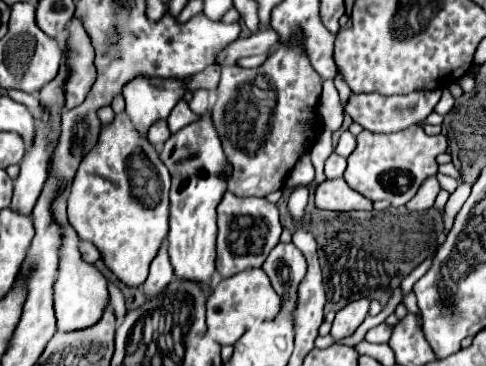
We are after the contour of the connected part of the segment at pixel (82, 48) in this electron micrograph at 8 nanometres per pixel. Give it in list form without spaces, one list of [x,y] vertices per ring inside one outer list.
[[[71,19],[67,35],[69,43],[65,43],[65,47],[69,47],[69,63],[73,63],[73,75],[65,85],[65,107],[73,109],[85,101],[97,73],[93,67],[93,45],[89,43],[89,35],[85,35],[79,19]]]

